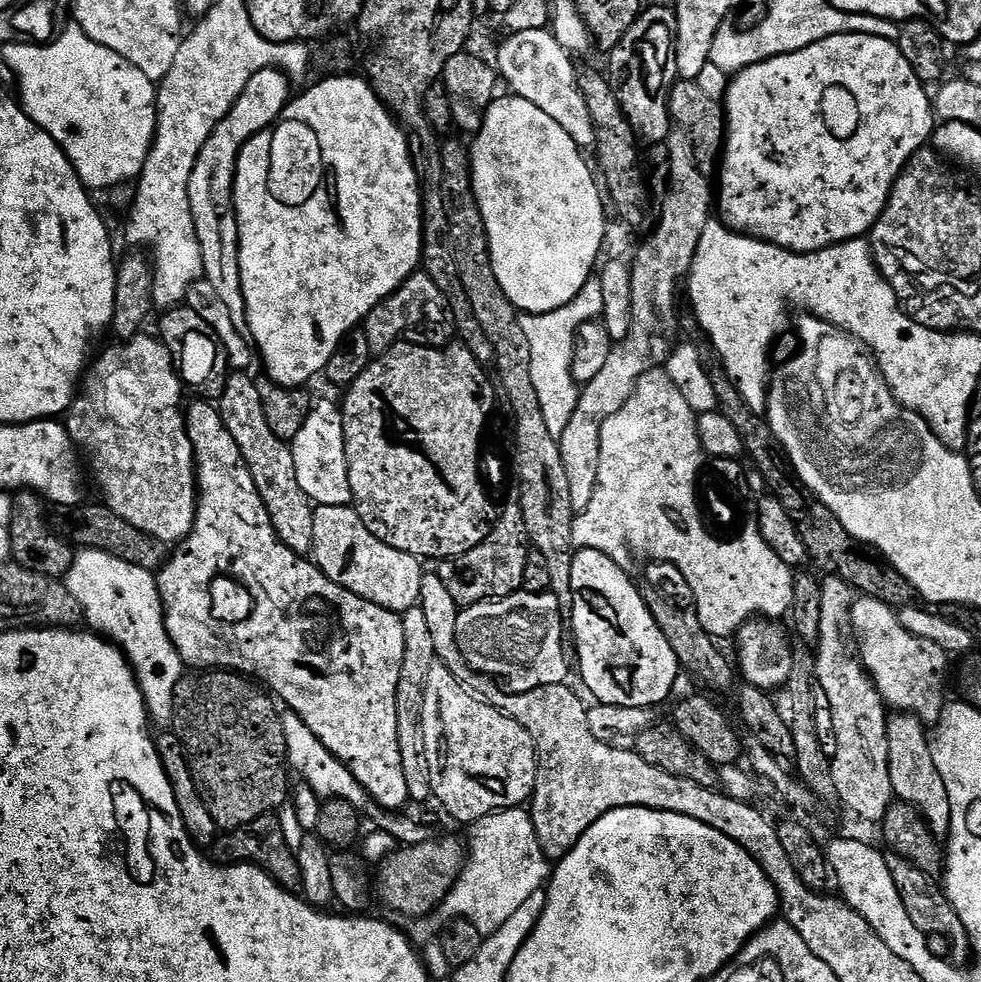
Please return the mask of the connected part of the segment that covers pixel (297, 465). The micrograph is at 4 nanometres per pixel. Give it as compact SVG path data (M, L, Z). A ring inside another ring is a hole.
M317 399L302 422L302 430L298 430L298 434L290 441L290 447L294 454L294 470L298 470L298 486L302 486L313 505L342 506L353 503L344 441L344 414L339 403L331 404L328 400Z

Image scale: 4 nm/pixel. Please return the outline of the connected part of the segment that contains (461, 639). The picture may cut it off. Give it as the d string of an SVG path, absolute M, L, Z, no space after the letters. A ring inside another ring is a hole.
M519 591L501 600L486 600L483 604L469 604L456 619L456 641L460 653L465 658L472 658L474 652L478 662L474 662L474 670L483 676L491 676L499 682L506 692L529 692L538 690L538 686L554 686L563 684L568 676L568 656L564 653L564 632L566 636L566 617L560 613L558 600L550 591Z

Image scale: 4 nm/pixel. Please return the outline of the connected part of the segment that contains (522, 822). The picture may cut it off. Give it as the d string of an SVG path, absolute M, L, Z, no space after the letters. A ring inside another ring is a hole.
M523 807L506 808L503 812L492 812L489 816L483 816L481 820L471 825L470 831L472 837L467 837L466 840L464 870L443 905L442 912L445 912L448 918L468 920L474 926L478 926L480 932L491 934L497 932L522 907L522 902L526 902L530 894L541 891L545 887L550 876L550 861L538 842L532 817ZM516 829L520 832L525 830L526 834L516 838Z

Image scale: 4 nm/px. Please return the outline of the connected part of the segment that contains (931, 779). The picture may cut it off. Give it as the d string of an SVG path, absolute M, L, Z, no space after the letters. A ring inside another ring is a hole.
M896 714L888 721L888 769L890 782L897 801L910 805L924 817L928 829L937 838L947 837L950 830L950 798L946 786L942 782L942 774L938 774L938 766L934 766L930 736L925 725L915 716Z

